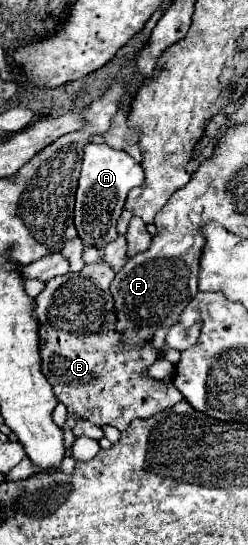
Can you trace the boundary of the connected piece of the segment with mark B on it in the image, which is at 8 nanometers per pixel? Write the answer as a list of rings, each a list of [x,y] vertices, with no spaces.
[[[106,260],[96,264],[86,264],[80,272],[62,274],[46,282],[46,288],[34,300],[34,318],[38,320],[38,336],[40,336],[40,358],[42,372],[50,380],[54,388],[54,396],[58,402],[66,404],[68,414],[76,414],[80,420],[90,420],[96,426],[110,424],[118,430],[124,430],[134,418],[150,418],[156,412],[168,410],[182,400],[182,394],[174,388],[172,382],[158,382],[146,376],[146,368],[158,358],[158,350],[146,342],[134,350],[118,350],[114,348],[114,302],[110,296],[110,280],[114,278],[114,270]]]

